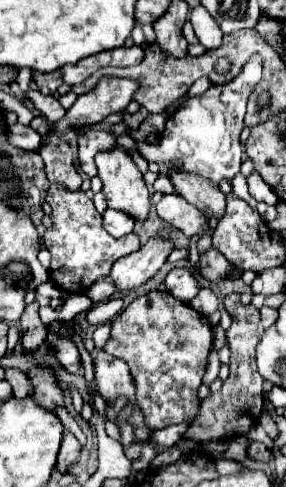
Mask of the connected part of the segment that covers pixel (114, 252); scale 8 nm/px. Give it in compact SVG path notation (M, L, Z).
M51 185L47 193L47 203L51 205L53 225L45 231L43 239L51 253L49 275L51 281L69 293L85 293L99 277L107 277L113 263L125 255L131 255L141 247L135 233L121 239L111 237L101 225L101 213L97 213L93 201L83 191L67 191L63 185Z

